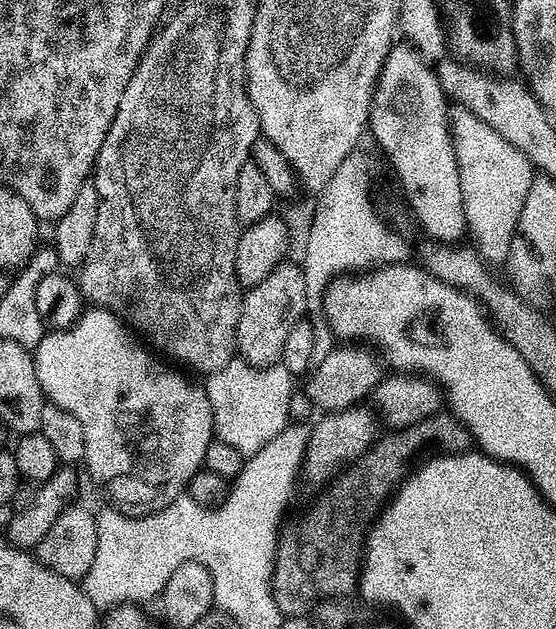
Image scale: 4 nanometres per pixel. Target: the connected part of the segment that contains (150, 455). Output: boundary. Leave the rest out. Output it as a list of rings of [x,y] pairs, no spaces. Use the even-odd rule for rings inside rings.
[[[96,306],[82,311],[72,328],[45,334],[35,349],[37,377],[46,397],[75,414],[83,425],[83,464],[89,467],[87,475],[106,497],[113,499],[112,507],[127,516],[149,516],[182,495],[194,474],[202,471],[207,446],[215,438],[212,406],[204,387],[200,383],[192,384],[184,371],[170,366],[164,359],[156,360],[152,354],[124,320]]]

